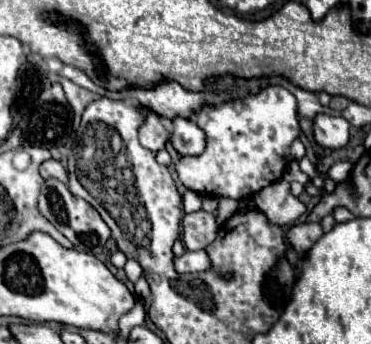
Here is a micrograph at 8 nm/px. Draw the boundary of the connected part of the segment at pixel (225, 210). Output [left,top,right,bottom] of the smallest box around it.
[217,198,239,224]

